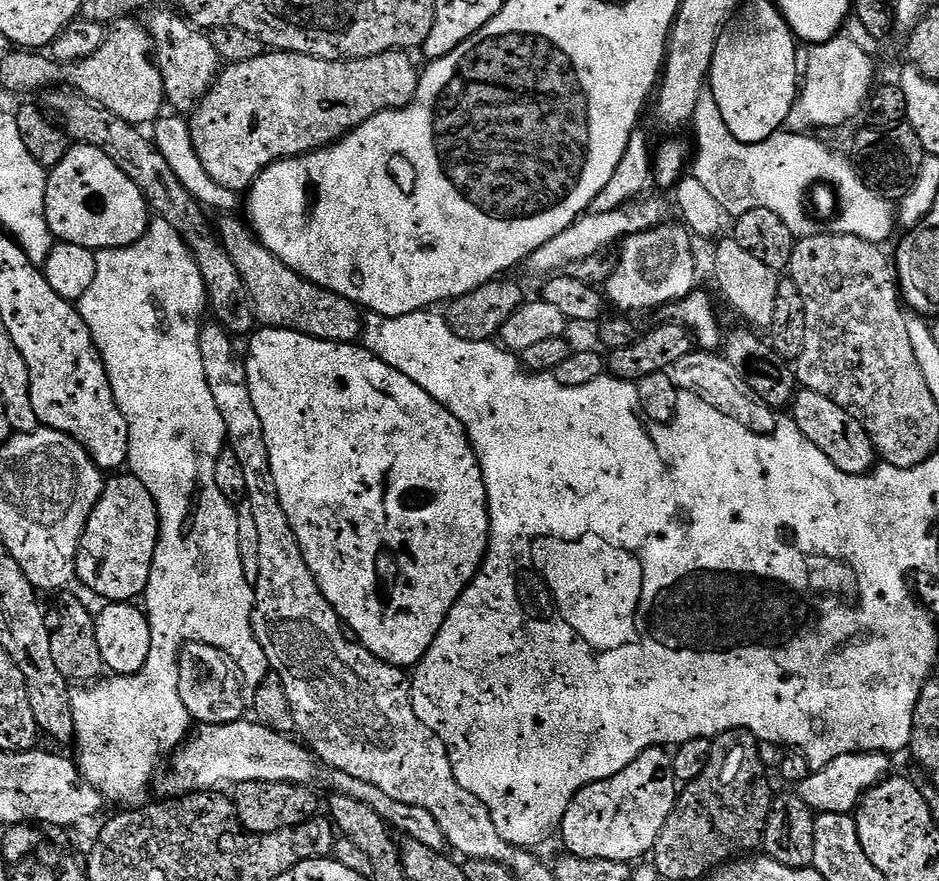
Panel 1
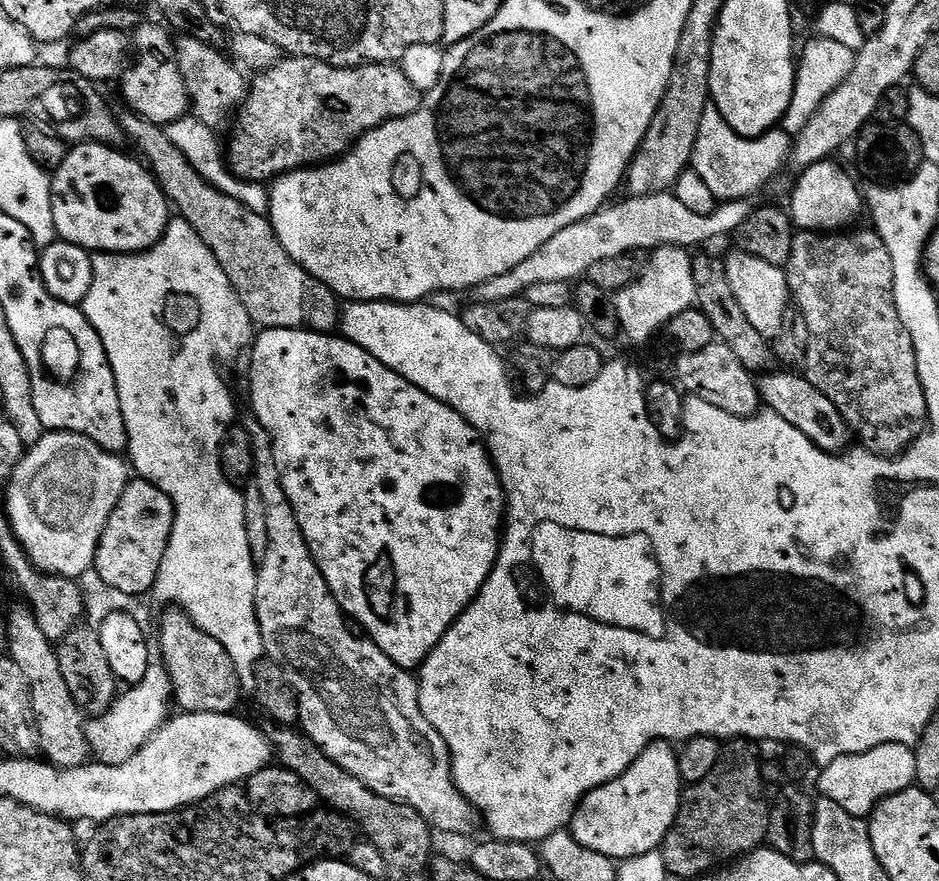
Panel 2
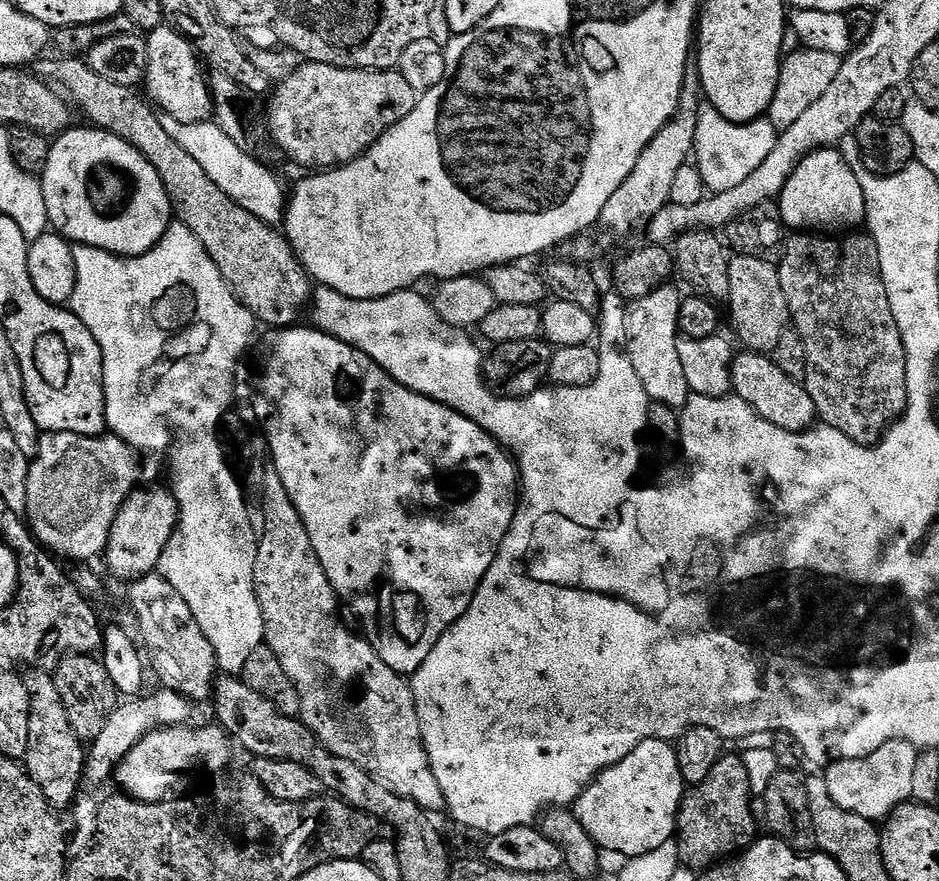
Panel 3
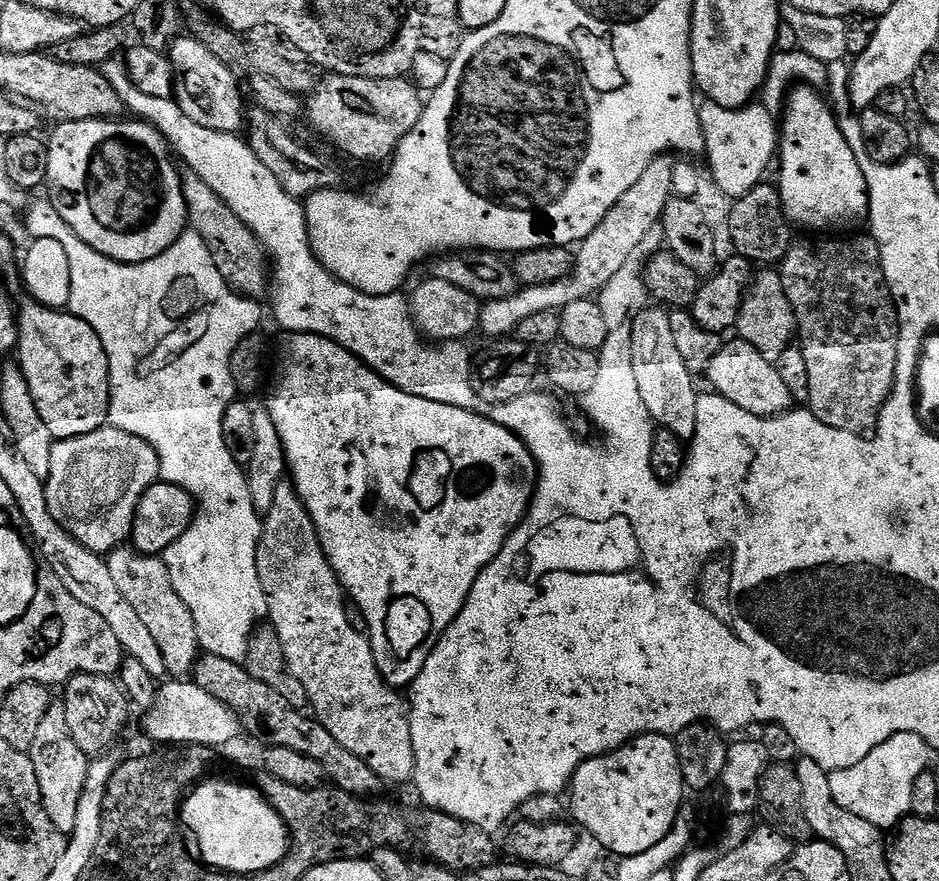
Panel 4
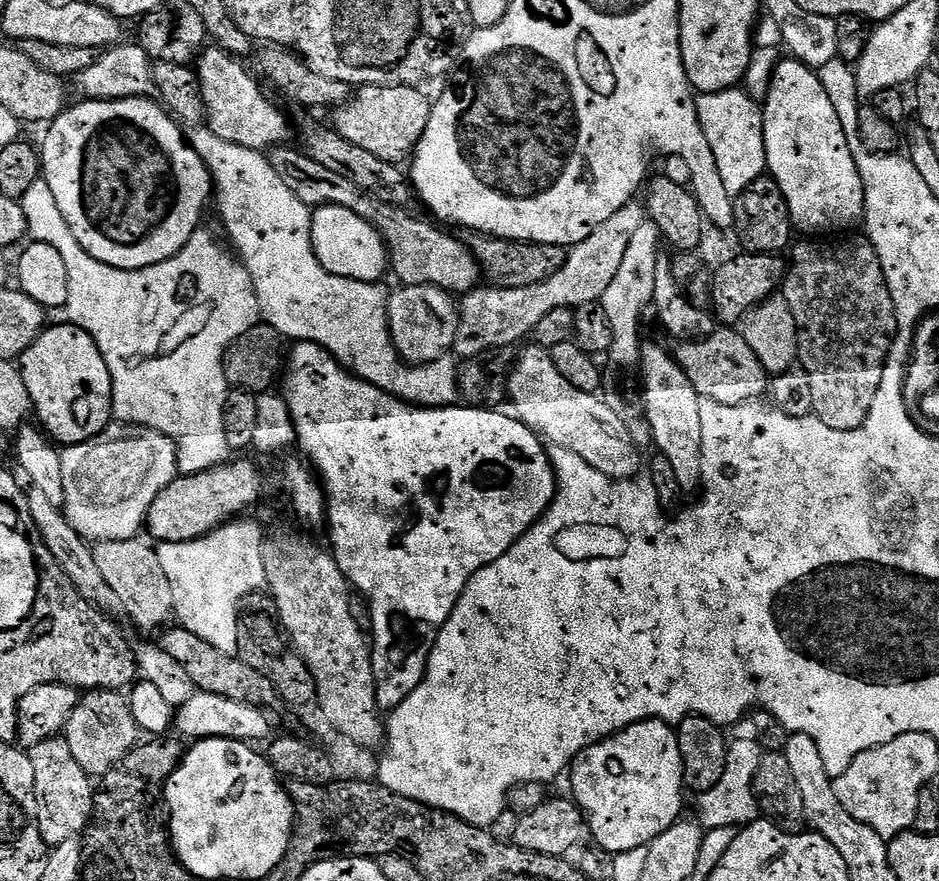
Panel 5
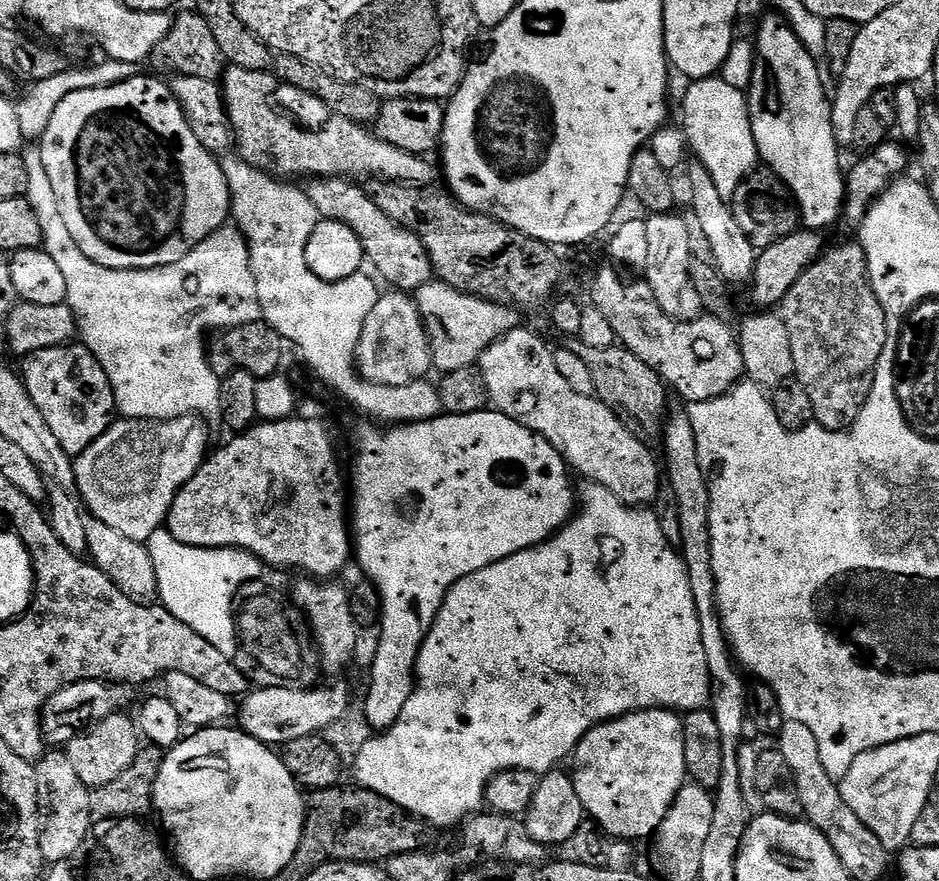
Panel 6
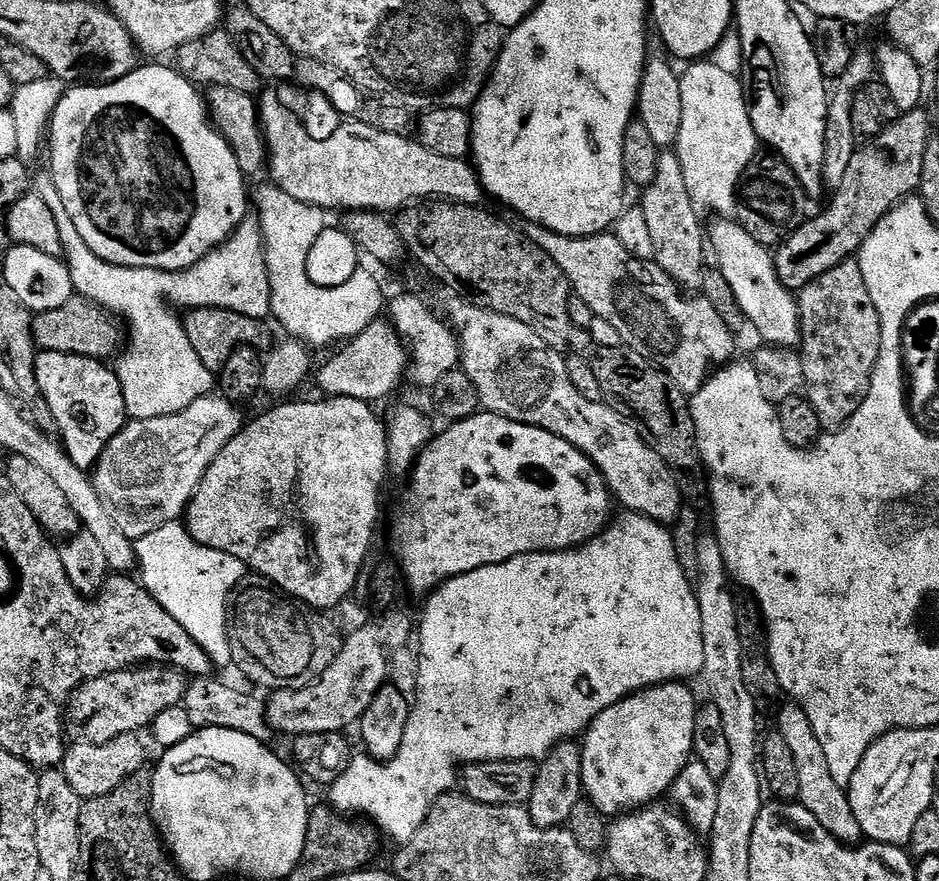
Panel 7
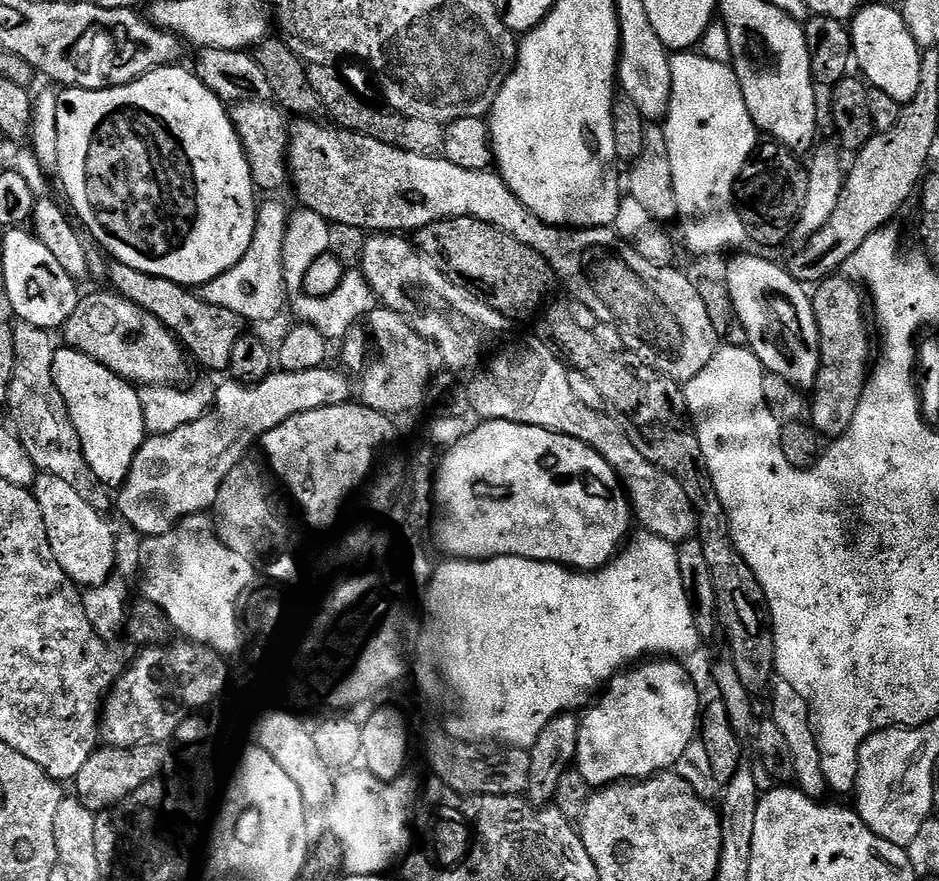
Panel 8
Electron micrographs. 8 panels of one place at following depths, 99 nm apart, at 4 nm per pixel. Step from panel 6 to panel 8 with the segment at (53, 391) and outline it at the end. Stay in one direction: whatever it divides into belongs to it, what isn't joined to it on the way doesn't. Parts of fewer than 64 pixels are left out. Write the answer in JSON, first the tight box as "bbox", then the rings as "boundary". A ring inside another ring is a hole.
{"bbox":[52,346,146,486],"boundary":[[[67,346],[53,351],[52,378],[58,386],[58,394],[64,399],[93,477],[104,486],[122,484],[126,475],[126,457],[146,432],[137,389],[118,374],[106,370],[106,366],[94,362],[94,358],[86,358],[86,354]]]}

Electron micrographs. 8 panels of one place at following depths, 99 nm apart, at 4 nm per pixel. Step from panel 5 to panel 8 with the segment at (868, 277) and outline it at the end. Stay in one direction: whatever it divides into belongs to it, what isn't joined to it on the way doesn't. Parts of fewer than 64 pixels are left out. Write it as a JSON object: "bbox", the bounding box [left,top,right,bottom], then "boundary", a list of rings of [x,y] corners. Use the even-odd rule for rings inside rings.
{"bbox":[810,274,874,438],"boundary":[[[833,274],[819,281],[815,288],[811,298],[820,327],[822,367],[814,389],[816,400],[814,396],[810,404],[810,423],[821,437],[839,438],[846,434],[846,430],[850,430],[850,422],[854,422],[854,416],[858,414],[864,386],[870,375],[874,344],[868,341],[868,324],[864,321],[865,297],[864,300],[860,297],[859,290],[844,274]]]}

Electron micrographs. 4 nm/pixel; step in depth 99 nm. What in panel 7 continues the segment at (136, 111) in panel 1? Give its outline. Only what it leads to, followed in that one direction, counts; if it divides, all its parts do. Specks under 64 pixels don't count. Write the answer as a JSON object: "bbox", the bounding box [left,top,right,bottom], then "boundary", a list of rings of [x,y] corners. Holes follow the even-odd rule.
{"bbox":[259,87,485,214],"boundary":[[[265,87],[259,97],[260,127],[268,146],[267,171],[271,183],[286,190],[290,198],[298,198],[298,202],[325,210],[340,208],[350,212],[381,214],[396,214],[417,202],[455,202],[476,206],[481,203],[480,199],[485,199],[480,177],[467,159],[442,158],[442,154],[434,154],[415,139],[407,140],[407,135],[383,132],[359,118],[345,118],[317,92],[296,90],[296,93],[288,92],[283,96],[276,88],[279,87]]]}

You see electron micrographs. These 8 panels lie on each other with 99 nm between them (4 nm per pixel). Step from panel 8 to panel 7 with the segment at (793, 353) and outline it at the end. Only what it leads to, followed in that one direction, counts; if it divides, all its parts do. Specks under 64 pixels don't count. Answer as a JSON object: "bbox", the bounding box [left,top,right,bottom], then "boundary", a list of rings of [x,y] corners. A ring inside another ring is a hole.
{"bbox":[710,219,800,350],"boundary":[[[735,219],[720,220],[710,228],[710,252],[716,255],[715,267],[730,282],[734,298],[742,310],[745,321],[756,327],[765,345],[776,350],[792,350],[800,342],[800,306],[797,297],[782,282],[776,273],[773,253],[760,244]]]}

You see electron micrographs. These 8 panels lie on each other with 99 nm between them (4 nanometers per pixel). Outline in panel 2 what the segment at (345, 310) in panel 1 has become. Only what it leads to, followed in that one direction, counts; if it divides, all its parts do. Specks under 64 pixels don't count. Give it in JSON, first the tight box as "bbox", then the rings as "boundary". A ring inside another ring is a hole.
{"bbox":[120,111,341,334],"boundary":[[[125,111],[120,116],[120,125],[127,143],[129,145],[132,143],[141,152],[139,155],[142,157],[143,163],[156,177],[169,205],[175,211],[176,208],[180,211],[177,212],[179,219],[190,222],[190,226],[194,226],[198,238],[202,238],[202,242],[206,242],[206,246],[214,254],[218,266],[222,266],[226,278],[230,278],[242,306],[246,306],[253,325],[257,329],[281,328],[282,330],[302,330],[303,332],[325,334],[335,333],[339,329],[341,301],[322,282],[318,282],[318,278],[314,278],[301,264],[294,262],[294,258],[290,258],[290,254],[286,254],[286,246],[282,246],[282,242],[278,242],[276,231],[272,229],[272,221],[267,216],[242,206],[242,202],[234,202],[234,198],[222,194],[210,182],[206,182],[206,178],[202,178],[202,174],[198,174],[198,170],[194,170],[194,166],[190,166],[190,162],[186,162],[186,154],[182,154],[182,150],[178,150],[178,146],[174,146],[174,142],[170,142],[167,131],[161,125],[142,118],[137,112],[130,111]]]}

